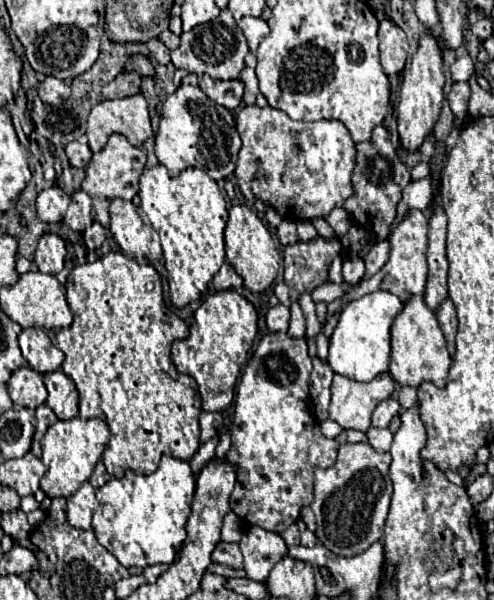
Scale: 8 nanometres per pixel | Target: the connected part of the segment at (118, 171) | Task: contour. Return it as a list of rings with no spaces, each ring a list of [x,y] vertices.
[[[111,135],[107,145],[99,151],[99,153],[93,153],[93,159],[91,163],[87,165],[87,177],[83,179],[83,191],[93,199],[93,213],[95,213],[95,221],[99,221],[105,229],[109,227],[109,203],[113,199],[133,199],[137,193],[139,193],[139,177],[143,173],[143,167],[145,167],[145,151],[141,147],[133,147],[123,135]]]

